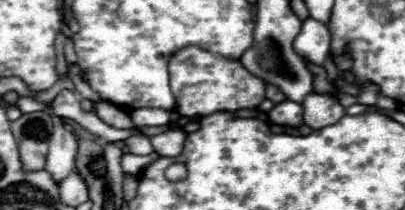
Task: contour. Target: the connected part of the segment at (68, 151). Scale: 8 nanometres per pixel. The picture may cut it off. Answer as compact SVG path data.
M53 117L53 121L55 121L55 131L49 141L45 171L51 173L55 183L61 183L73 171L77 141L75 141L75 135L63 127L63 121L59 117Z

